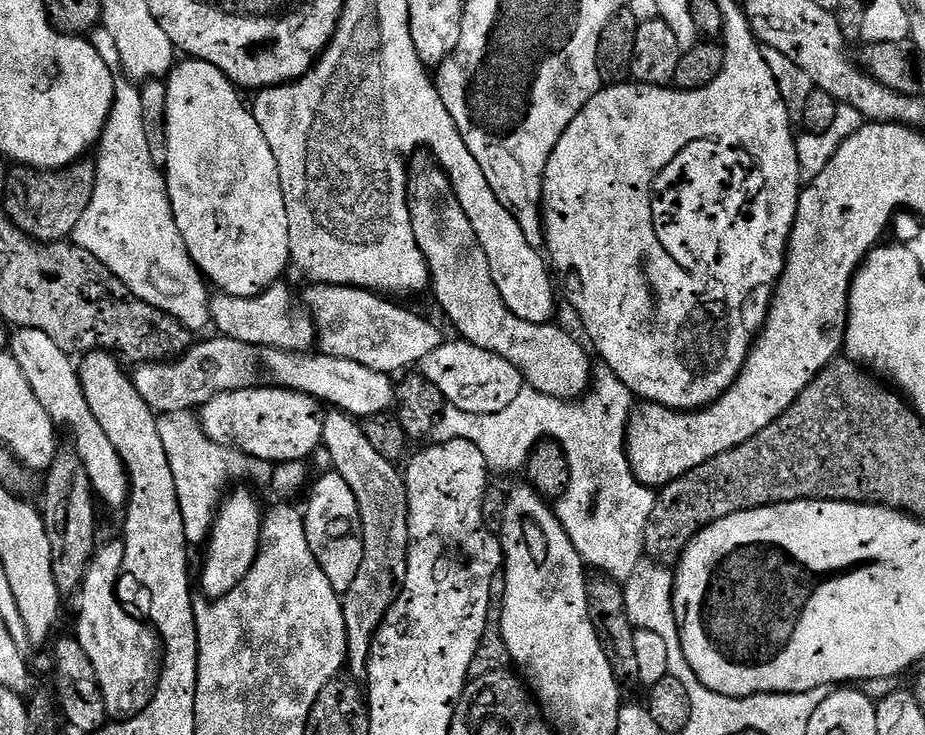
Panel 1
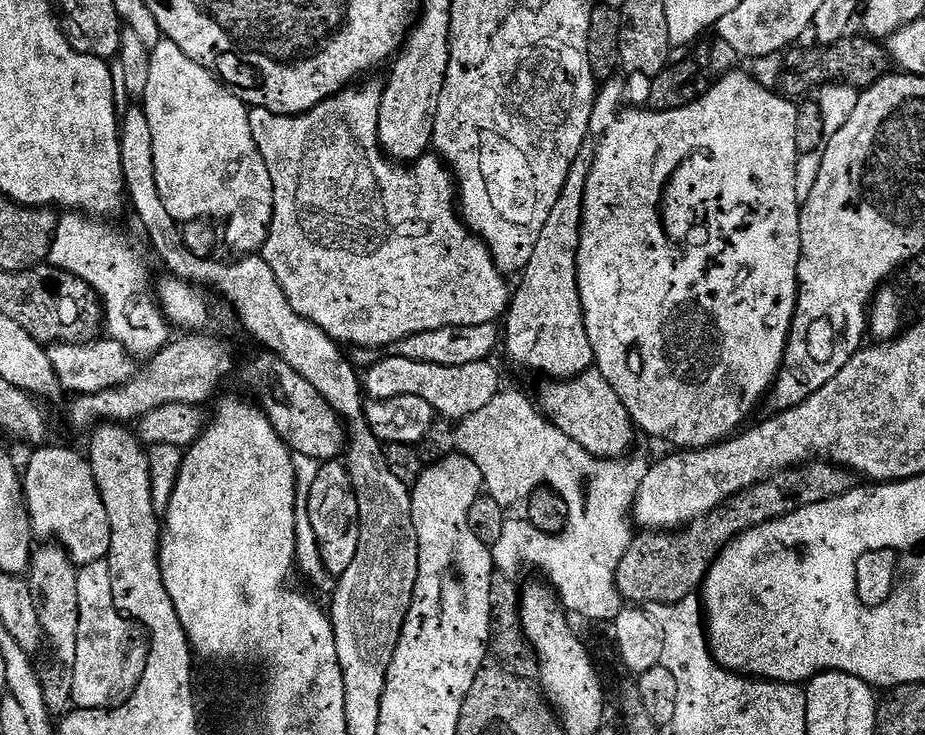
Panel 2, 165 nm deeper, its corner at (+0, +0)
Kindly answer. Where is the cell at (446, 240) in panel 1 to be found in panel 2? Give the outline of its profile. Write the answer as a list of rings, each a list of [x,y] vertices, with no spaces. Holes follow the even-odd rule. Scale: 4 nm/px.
[[[589,370],[571,378],[549,379],[540,388],[538,404],[555,428],[584,447],[591,456],[618,460],[629,455],[628,447],[634,433],[632,419],[626,406],[622,406],[622,398],[614,394],[614,386],[606,382],[599,370]]]

